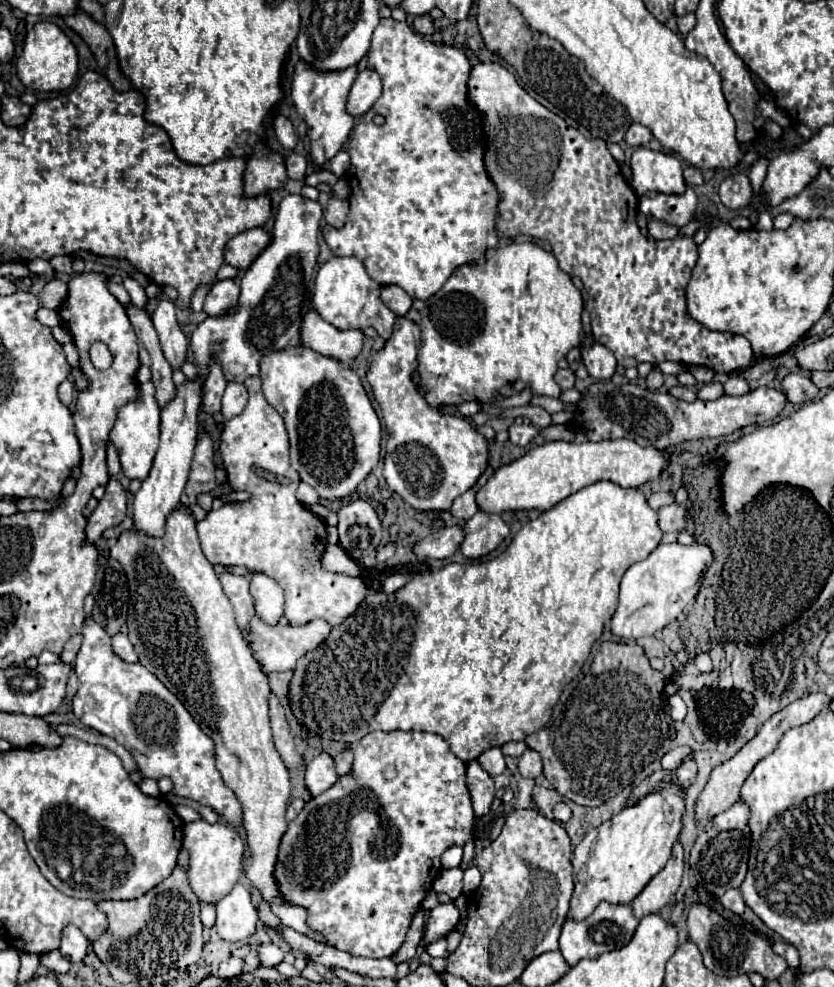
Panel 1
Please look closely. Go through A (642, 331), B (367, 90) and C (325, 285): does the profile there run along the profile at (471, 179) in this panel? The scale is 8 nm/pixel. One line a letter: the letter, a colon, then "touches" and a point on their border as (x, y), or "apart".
A: touches (495, 189)
B: touches (379, 94)
C: touches (363, 265)

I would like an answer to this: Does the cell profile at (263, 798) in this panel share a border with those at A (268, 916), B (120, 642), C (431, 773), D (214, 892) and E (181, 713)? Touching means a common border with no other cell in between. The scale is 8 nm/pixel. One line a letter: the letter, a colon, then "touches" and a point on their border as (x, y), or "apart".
A: touches (273, 912)
B: touches (133, 645)
C: touches (291, 901)
D: touches (245, 842)
E: touches (201, 731)

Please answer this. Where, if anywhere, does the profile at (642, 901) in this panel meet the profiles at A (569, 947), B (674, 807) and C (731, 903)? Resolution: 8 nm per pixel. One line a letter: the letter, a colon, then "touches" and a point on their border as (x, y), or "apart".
A: touches (632, 912)
B: touches (656, 873)
C: apart

